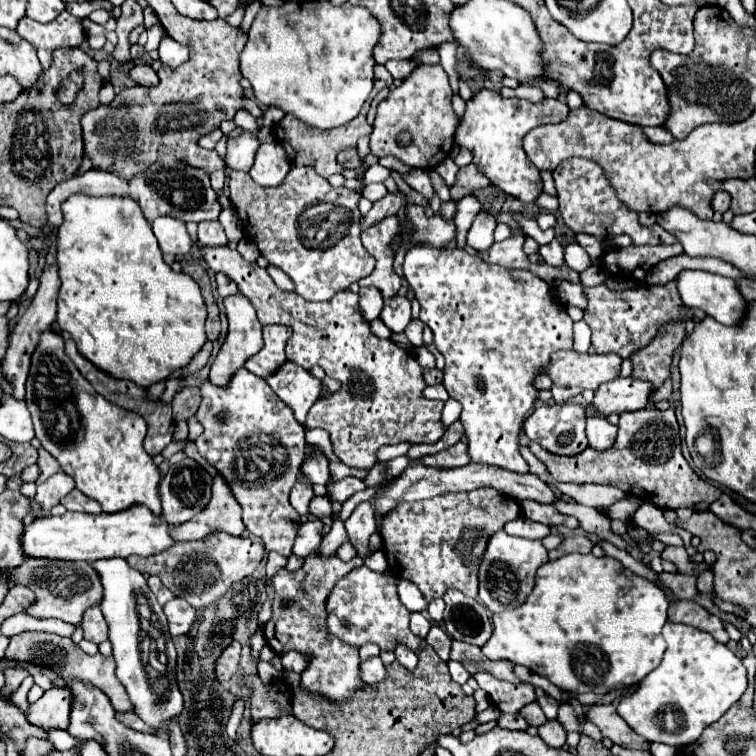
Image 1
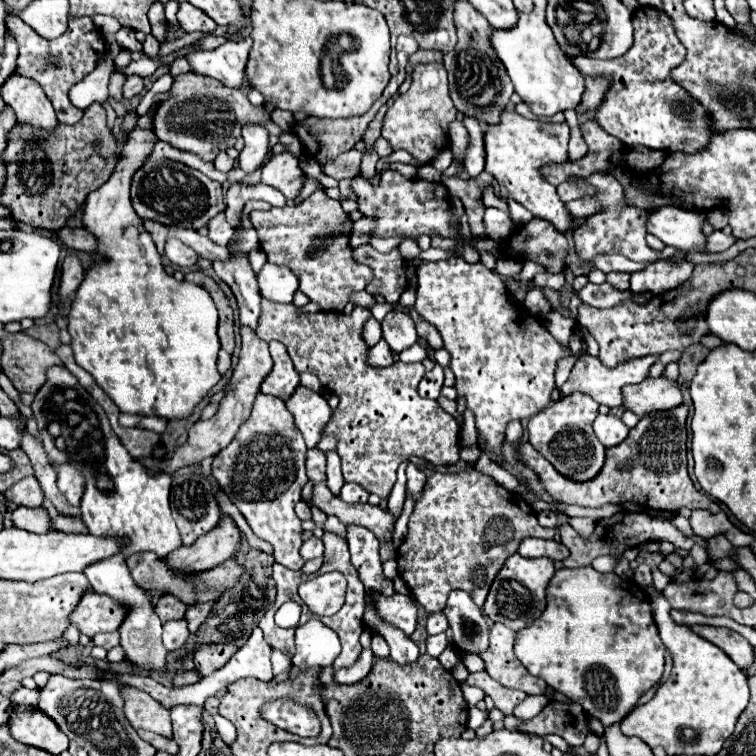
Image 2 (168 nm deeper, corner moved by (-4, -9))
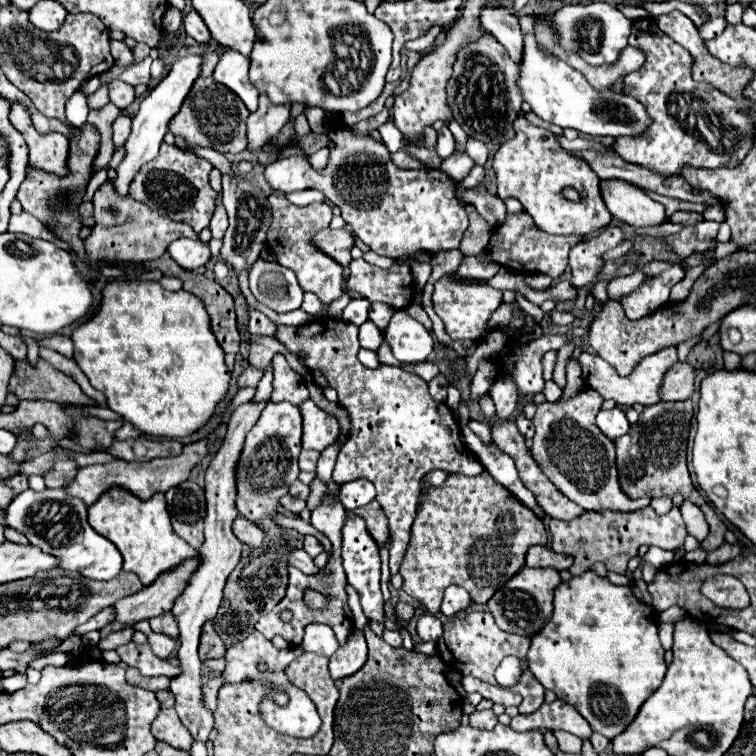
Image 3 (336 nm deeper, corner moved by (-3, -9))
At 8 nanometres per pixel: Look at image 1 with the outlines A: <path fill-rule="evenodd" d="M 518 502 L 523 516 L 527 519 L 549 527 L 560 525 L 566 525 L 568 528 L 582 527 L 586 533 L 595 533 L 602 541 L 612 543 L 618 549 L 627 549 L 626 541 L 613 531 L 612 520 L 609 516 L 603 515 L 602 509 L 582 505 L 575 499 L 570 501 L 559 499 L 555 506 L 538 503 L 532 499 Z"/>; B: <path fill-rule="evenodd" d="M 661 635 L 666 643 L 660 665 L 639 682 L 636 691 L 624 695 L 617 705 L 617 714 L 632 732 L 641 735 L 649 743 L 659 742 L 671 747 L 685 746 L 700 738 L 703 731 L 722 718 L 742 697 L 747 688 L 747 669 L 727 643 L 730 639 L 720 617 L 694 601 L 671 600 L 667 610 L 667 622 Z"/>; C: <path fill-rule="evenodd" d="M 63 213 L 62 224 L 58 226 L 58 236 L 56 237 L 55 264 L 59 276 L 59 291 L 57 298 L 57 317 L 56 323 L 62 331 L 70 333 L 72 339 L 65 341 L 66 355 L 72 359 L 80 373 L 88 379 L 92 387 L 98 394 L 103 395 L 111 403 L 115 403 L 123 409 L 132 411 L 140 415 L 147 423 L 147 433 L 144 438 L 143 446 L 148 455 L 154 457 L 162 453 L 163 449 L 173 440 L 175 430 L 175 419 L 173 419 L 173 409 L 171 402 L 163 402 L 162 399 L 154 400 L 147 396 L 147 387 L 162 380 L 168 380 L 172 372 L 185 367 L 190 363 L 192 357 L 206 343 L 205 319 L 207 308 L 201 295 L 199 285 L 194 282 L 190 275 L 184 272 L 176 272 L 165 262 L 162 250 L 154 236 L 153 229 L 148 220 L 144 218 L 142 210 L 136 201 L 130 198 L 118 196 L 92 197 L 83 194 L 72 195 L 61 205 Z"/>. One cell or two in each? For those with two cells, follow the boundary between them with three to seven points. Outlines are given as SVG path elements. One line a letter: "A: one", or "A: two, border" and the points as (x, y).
A: two, border (555, 506), (560, 513), (571, 515), (580, 526)
B: two, border (667, 622), (689, 624), (711, 634), (717, 640), (726, 644)
C: two, border (72, 338), (77, 349), (101, 370), (106, 370), (116, 378), (130, 379), (146, 388)

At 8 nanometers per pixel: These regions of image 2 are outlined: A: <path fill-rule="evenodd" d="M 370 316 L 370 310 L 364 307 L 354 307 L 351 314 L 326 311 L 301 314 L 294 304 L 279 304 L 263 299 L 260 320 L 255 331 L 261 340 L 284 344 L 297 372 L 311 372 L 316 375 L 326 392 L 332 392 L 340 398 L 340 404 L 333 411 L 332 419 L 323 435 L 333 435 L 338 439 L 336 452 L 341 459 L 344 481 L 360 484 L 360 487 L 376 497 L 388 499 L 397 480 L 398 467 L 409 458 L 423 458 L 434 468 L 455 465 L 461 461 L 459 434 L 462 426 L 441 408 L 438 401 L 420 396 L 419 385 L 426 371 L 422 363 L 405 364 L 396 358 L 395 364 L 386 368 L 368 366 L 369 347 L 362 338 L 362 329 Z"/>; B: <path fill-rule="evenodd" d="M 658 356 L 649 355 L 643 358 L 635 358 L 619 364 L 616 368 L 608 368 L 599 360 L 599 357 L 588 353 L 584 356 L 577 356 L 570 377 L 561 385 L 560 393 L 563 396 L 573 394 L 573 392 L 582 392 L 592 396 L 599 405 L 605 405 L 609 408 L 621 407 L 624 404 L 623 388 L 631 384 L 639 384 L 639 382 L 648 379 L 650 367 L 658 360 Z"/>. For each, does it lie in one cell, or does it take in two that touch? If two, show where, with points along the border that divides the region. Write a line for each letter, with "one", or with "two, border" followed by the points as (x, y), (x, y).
A: one
B: one

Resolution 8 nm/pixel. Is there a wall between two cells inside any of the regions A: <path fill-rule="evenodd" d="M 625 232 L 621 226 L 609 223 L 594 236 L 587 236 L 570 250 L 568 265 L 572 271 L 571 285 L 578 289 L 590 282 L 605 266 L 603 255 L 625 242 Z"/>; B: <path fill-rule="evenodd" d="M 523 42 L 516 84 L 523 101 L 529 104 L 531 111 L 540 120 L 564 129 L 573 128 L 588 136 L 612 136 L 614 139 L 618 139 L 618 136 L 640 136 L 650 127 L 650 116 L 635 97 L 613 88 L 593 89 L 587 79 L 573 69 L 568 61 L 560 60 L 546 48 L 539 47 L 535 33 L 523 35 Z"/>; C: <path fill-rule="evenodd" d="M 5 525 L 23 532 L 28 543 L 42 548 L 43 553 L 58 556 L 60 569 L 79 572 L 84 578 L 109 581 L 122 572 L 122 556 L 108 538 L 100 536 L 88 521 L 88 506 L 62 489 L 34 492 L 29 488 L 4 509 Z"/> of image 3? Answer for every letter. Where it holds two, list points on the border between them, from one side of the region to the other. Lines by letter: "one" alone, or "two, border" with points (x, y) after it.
A: one
B: one
C: one

